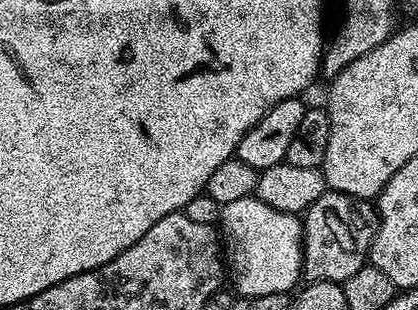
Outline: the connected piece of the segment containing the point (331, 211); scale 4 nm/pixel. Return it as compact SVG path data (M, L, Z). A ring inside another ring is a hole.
M326 191L303 213L305 229L305 262L303 276L306 281L344 284L355 270L366 267L369 247L377 233L377 209L370 201L357 200L342 192Z

